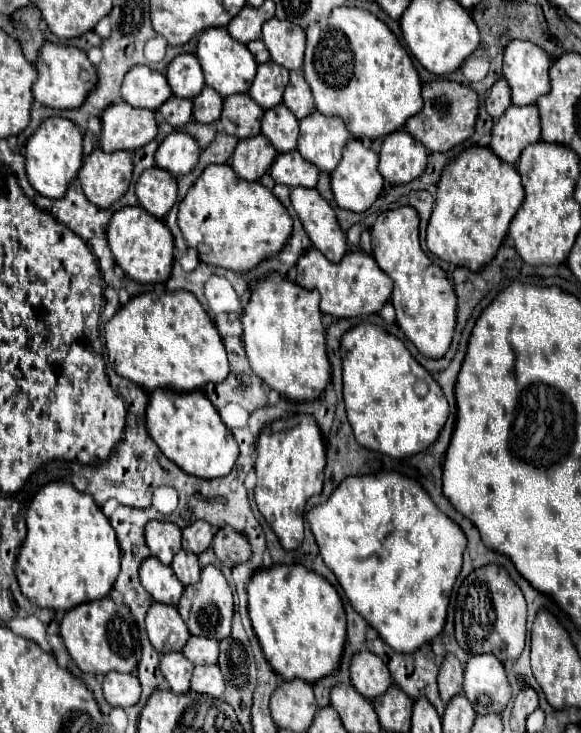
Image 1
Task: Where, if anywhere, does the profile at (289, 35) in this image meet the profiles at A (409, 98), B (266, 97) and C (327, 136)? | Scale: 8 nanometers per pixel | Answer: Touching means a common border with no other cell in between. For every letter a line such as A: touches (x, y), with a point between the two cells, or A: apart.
A: touches (304, 49)
B: touches (281, 65)
C: apart

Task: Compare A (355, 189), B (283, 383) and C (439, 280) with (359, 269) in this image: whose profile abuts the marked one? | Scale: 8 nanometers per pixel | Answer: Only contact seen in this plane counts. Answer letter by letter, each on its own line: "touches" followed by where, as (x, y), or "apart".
A: apart
B: touches (310, 289)
C: touches (385, 273)

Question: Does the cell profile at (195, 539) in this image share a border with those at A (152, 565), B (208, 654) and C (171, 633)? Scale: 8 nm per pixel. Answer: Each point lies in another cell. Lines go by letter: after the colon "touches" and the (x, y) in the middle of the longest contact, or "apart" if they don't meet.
A: apart
B: apart
C: apart

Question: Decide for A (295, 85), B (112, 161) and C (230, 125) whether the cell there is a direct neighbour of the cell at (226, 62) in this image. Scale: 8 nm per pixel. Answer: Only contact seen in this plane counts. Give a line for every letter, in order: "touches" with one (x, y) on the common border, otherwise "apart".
A: apart
B: apart
C: touches (235, 93)

